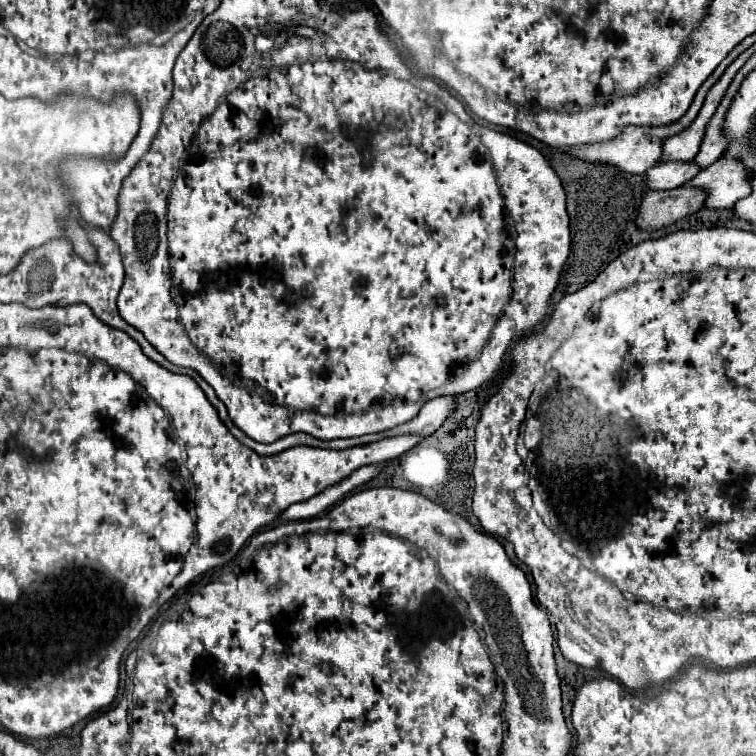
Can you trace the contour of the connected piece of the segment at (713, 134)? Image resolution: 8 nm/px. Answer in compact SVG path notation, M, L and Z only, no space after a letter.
M737 72L737 76L733 78L731 86L727 88L727 92L725 92L725 96L723 96L719 108L715 110L711 122L707 124L707 130L705 130L705 136L703 136L703 142L701 142L701 150L699 150L699 154L693 158L693 162L699 162L699 168L701 168L701 170L705 170L705 168L711 166L713 162L717 162L717 160L721 158L721 152L725 150L727 140L725 140L725 136L723 136L723 132L721 132L721 124L723 124L723 116L725 116L725 112L727 112L727 108L729 108L729 104L731 104L731 100L733 100L733 96L737 94L737 90L739 90L743 78L745 78L745 72Z

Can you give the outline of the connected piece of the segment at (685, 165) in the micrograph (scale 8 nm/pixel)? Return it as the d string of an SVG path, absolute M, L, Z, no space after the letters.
M663 162L647 170L647 188L649 190L671 190L689 182L699 168L693 162Z

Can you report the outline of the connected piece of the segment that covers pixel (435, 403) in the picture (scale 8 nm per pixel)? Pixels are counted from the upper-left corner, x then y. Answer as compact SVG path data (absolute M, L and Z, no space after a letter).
M441 396L441 398L435 398L435 400L429 400L425 402L425 406L421 408L421 412L405 422L405 424L399 424L391 430L385 430L385 432L379 432L379 434L367 434L367 436L361 436L359 442L363 444L369 444L369 442L375 442L375 440L383 440L383 438L391 438L391 436L401 436L401 434L419 434L419 436L429 436L433 434L449 416L449 412L455 408L455 402L451 396Z

